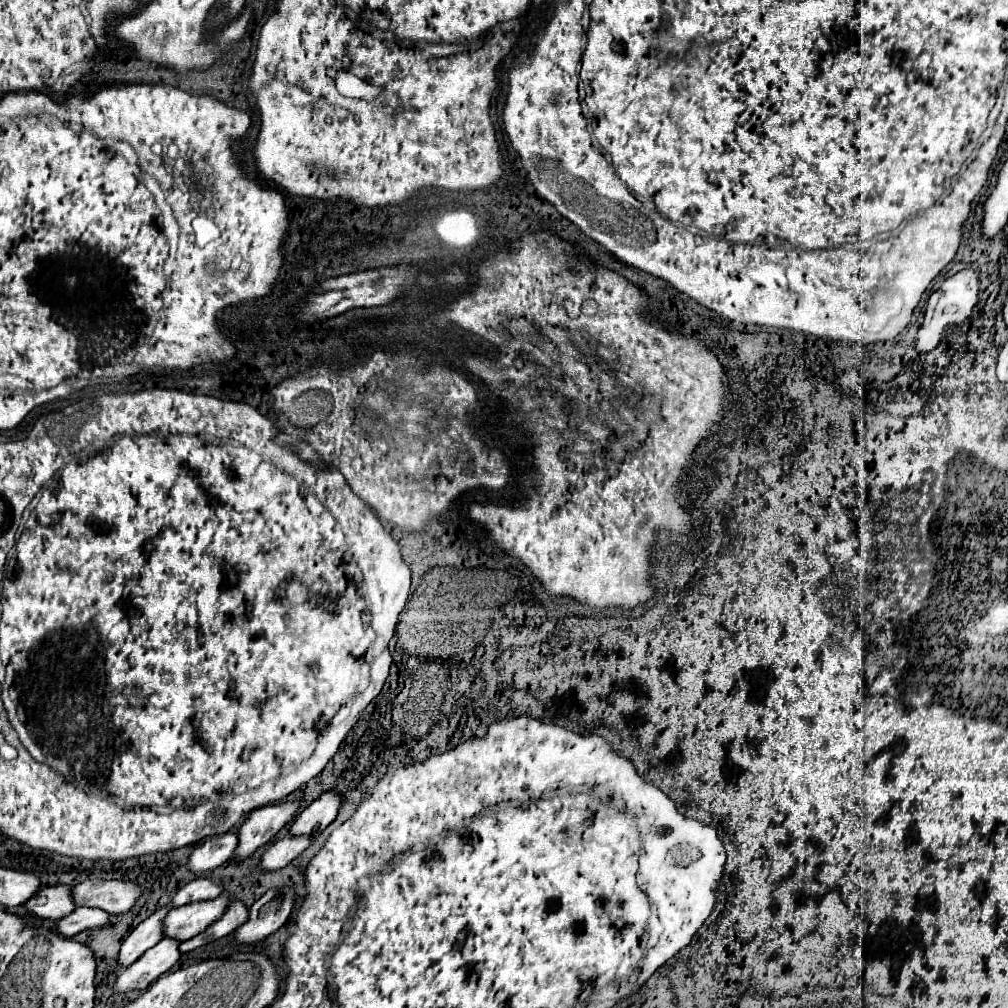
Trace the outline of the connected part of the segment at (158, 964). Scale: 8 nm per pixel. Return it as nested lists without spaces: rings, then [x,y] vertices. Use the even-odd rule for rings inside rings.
[[[161,940],[153,948],[149,948],[137,962],[127,966],[115,980],[113,992],[123,994],[131,990],[145,990],[153,984],[161,974],[171,970],[179,960],[179,942]]]

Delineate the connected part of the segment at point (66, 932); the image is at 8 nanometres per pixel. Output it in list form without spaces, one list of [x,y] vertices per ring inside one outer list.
[[[75,908],[69,916],[55,922],[55,932],[61,936],[75,936],[87,928],[97,928],[109,922],[109,914],[103,914],[103,910],[91,910],[91,908]]]

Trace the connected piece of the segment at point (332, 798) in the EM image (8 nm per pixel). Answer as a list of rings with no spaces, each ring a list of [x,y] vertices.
[[[335,792],[323,794],[319,800],[311,802],[307,808],[299,812],[299,816],[289,828],[289,834],[291,836],[313,836],[313,834],[323,832],[335,820],[339,806],[341,806],[341,798]]]

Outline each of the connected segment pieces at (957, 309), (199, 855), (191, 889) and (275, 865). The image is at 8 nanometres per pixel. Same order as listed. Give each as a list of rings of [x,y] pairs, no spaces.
[[[965,268],[965,270],[957,272],[955,276],[947,278],[941,284],[941,288],[931,294],[931,298],[927,302],[925,320],[923,320],[923,326],[919,328],[915,348],[919,352],[931,352],[933,348],[939,346],[939,342],[945,340],[947,328],[963,326],[971,318],[971,314],[973,314],[973,310],[975,310],[975,306],[979,302],[979,292],[981,292],[981,288],[979,288],[979,272],[975,268]]]
[[[227,832],[223,836],[215,836],[205,840],[201,846],[197,846],[187,862],[187,870],[195,876],[201,876],[209,870],[215,870],[217,866],[225,864],[231,854],[235,852],[235,832]]]
[[[195,878],[189,884],[185,884],[171,900],[173,908],[191,904],[191,902],[205,902],[205,900],[213,900],[223,892],[223,888],[219,884],[215,884],[209,878]]]
[[[281,838],[269,846],[269,850],[263,854],[257,870],[259,872],[275,872],[285,868],[291,860],[295,860],[307,846],[311,844],[311,838]]]

